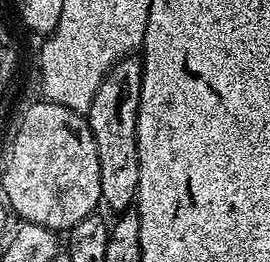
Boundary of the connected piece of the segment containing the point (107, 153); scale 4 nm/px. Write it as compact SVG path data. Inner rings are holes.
M139 58L119 59L106 73L102 85L90 101L86 118L98 153L98 173L100 174L100 197L103 206L115 213L123 213L136 202L138 189L138 149L136 148L136 122L140 104L140 78L142 63Z

